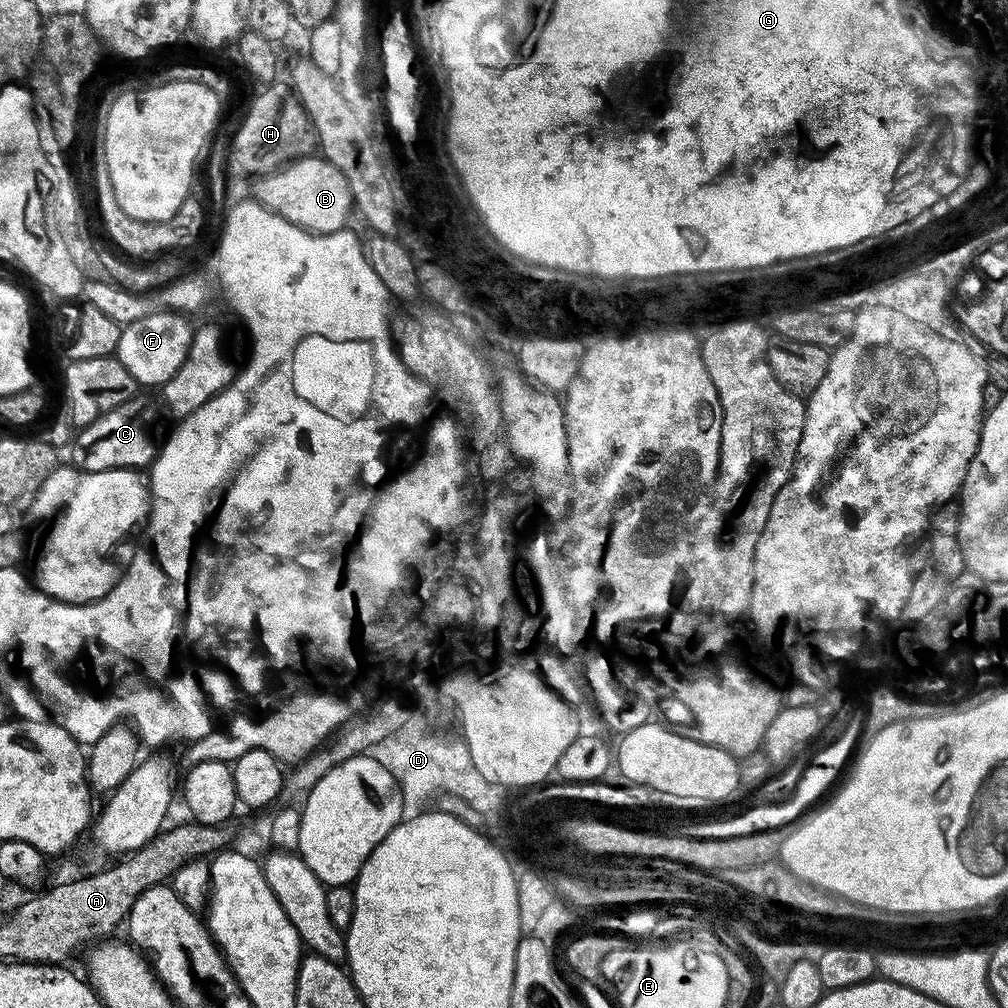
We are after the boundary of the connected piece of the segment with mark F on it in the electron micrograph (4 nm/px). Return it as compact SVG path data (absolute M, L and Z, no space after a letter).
M153 310L148 315L121 327L118 346L114 354L120 359L122 366L130 370L137 385L163 386L180 369L190 350L194 331L193 325L188 325L188 320L187 315L178 312Z

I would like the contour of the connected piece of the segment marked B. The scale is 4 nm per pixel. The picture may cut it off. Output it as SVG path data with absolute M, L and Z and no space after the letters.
M316 154L301 156L275 172L261 175L256 184L255 199L309 232L338 232L345 227L348 215L353 215L352 191L346 178L329 162Z

